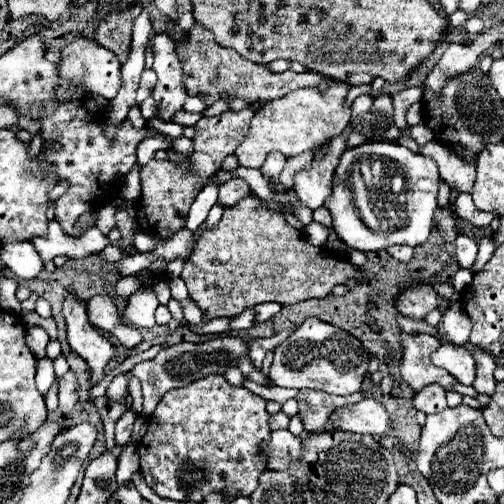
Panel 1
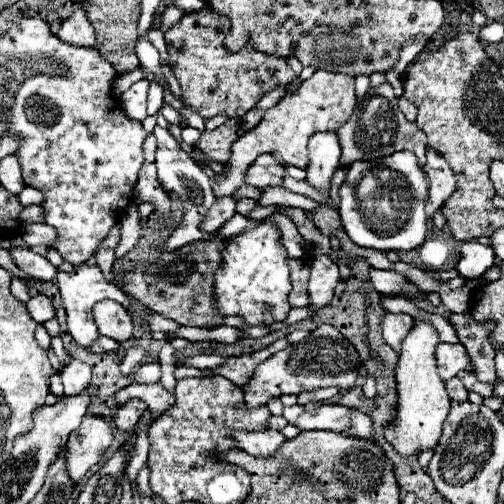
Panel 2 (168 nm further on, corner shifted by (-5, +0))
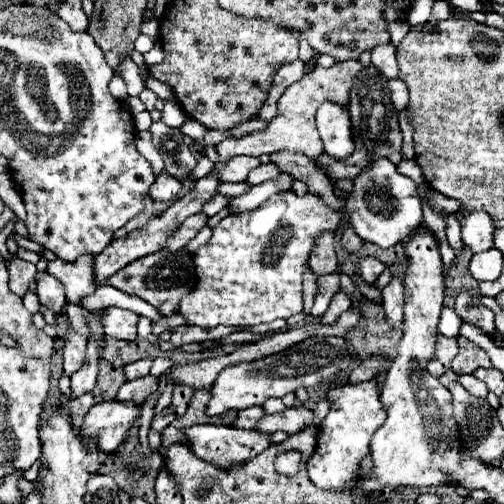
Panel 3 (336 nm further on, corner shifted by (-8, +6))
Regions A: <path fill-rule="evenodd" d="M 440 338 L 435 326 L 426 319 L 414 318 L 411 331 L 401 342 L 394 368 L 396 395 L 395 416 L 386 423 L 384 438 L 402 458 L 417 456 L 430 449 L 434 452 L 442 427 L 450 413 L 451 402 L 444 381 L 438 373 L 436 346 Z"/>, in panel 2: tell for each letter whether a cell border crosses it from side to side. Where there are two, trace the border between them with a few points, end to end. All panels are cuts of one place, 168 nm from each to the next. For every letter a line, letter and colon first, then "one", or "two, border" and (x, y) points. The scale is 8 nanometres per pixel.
A: one

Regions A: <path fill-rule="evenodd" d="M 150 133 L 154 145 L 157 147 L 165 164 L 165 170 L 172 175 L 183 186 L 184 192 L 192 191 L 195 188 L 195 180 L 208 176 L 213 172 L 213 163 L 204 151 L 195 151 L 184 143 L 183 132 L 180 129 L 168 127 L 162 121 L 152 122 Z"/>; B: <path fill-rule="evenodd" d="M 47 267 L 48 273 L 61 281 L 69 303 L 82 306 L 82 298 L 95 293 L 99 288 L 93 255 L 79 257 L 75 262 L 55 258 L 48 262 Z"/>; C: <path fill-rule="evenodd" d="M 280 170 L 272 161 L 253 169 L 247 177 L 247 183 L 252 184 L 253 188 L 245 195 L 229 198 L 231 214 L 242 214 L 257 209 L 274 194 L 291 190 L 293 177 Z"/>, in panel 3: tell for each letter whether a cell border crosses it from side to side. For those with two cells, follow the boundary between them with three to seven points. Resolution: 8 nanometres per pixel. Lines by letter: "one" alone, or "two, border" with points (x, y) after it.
A: two, border (196, 152), (196, 163), (191, 174), (194, 180)
B: one
C: two, border (282, 172), (277, 179), (260, 182), (253, 186)

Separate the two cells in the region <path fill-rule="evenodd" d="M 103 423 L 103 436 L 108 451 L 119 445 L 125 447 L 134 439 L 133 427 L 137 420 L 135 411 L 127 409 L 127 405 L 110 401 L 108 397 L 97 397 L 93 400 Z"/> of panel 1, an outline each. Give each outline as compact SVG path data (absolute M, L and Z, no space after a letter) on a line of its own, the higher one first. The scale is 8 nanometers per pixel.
M97 397L93 400L97 412L100 414L101 422L103 423L103 436L105 437L105 445L108 451L116 447L115 442L115 426L118 419L126 411L127 405L110 401L108 397Z
M126 409L115 426L115 442L120 447L130 444L134 439L133 427L137 420L135 411Z

